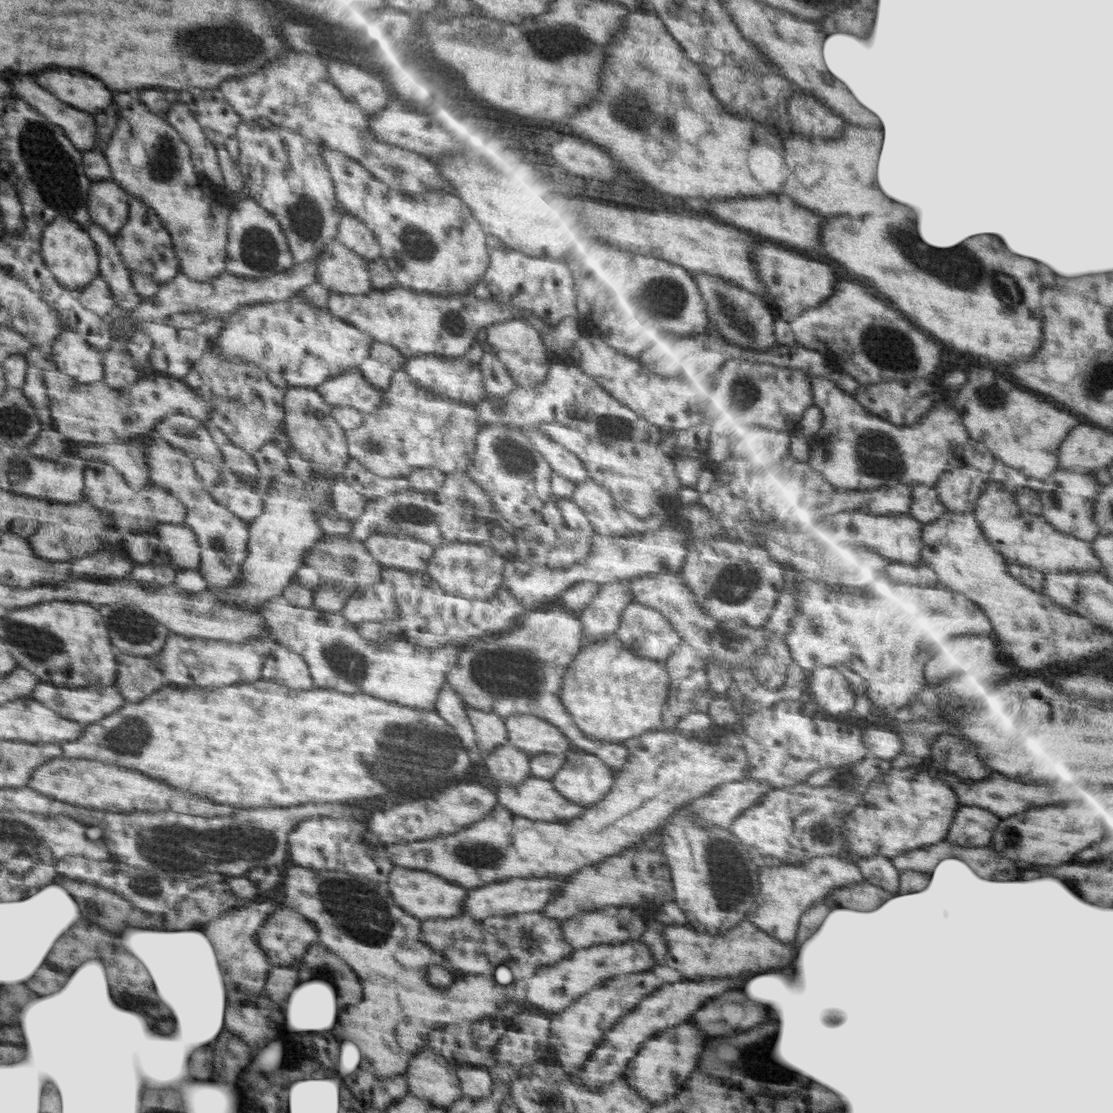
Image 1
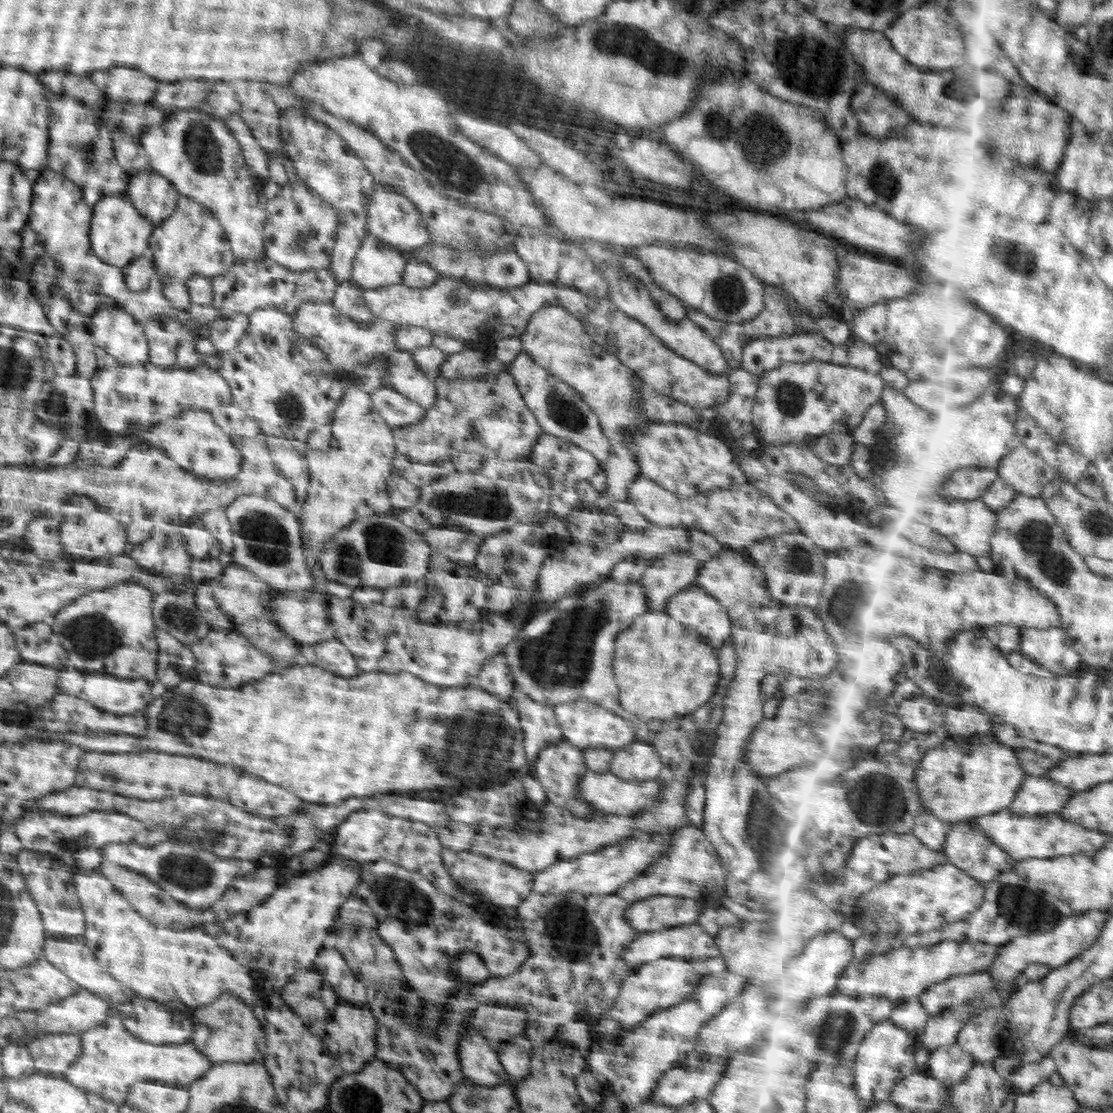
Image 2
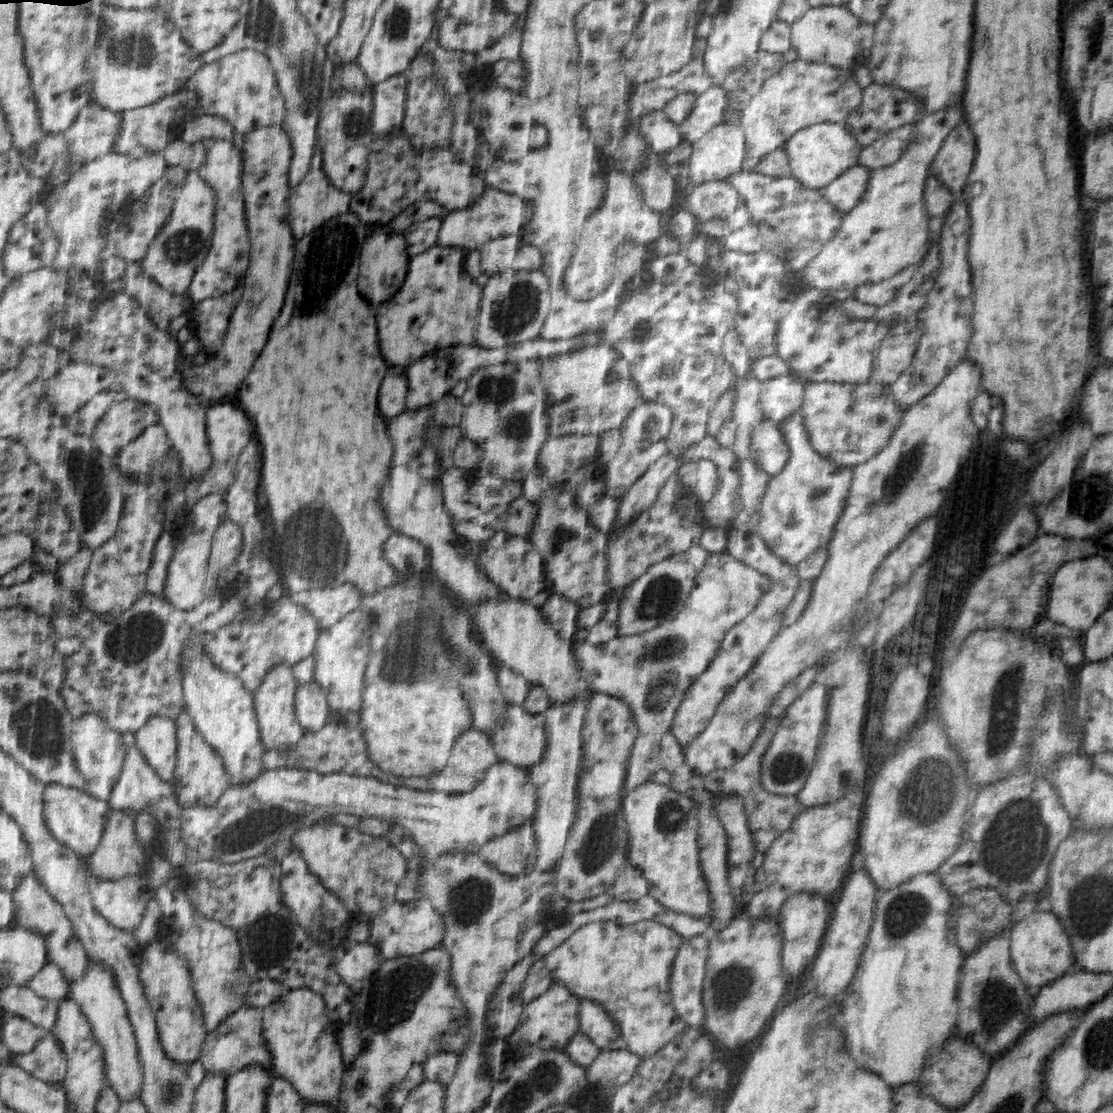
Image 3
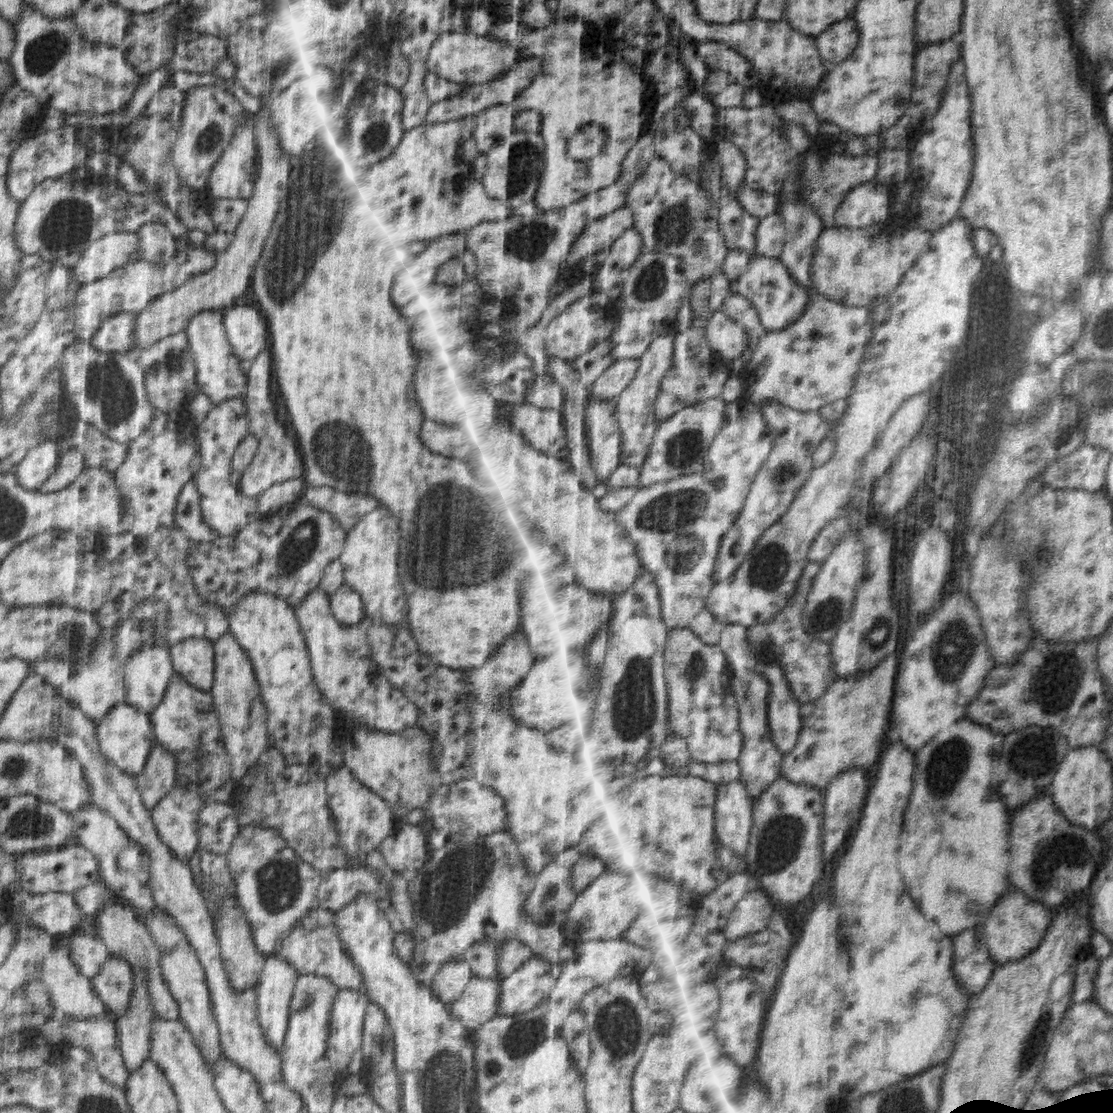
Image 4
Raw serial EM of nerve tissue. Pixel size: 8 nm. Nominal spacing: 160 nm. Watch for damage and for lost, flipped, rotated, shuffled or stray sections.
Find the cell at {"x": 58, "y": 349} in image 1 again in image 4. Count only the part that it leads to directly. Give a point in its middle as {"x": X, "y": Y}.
{"x": 726, "y": 0}

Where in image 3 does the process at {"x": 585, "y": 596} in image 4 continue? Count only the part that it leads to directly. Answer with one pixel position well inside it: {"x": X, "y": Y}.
{"x": 520, "y": 740}

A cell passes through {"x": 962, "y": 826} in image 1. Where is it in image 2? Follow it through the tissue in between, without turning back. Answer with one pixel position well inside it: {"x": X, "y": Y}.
{"x": 1036, "y": 796}

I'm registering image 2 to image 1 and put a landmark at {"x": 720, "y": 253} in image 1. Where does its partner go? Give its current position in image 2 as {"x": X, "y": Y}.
{"x": 771, "y": 252}

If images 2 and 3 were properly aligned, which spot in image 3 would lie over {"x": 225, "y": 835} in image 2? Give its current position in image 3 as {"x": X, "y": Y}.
{"x": 213, "y": 287}

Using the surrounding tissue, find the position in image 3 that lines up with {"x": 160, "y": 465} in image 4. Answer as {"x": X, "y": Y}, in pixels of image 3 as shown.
{"x": 136, "y": 562}

